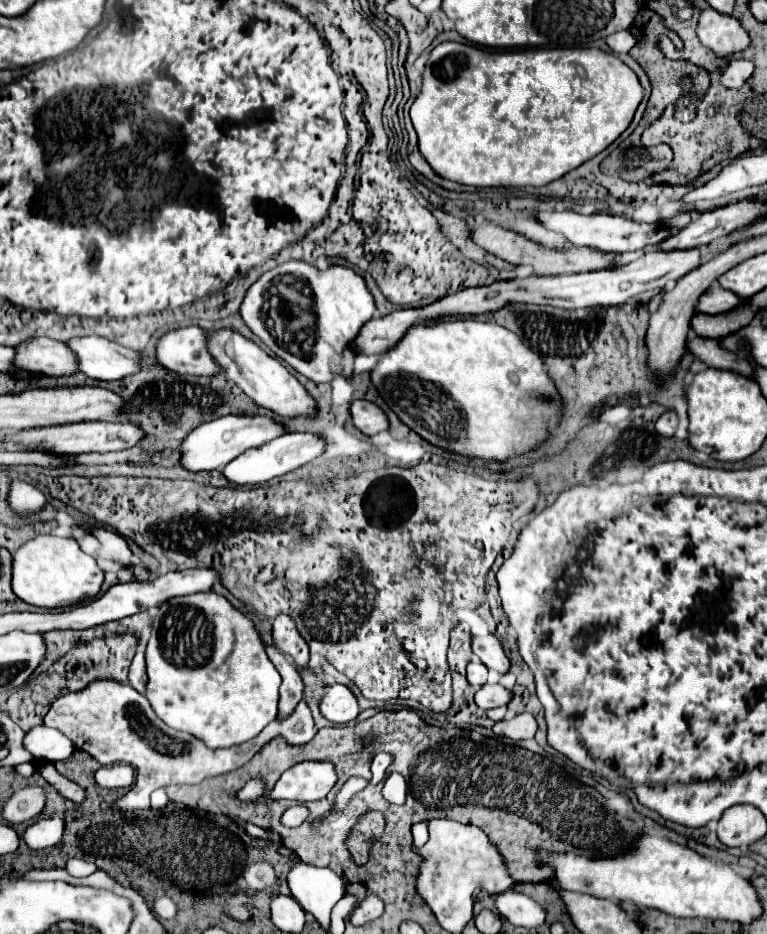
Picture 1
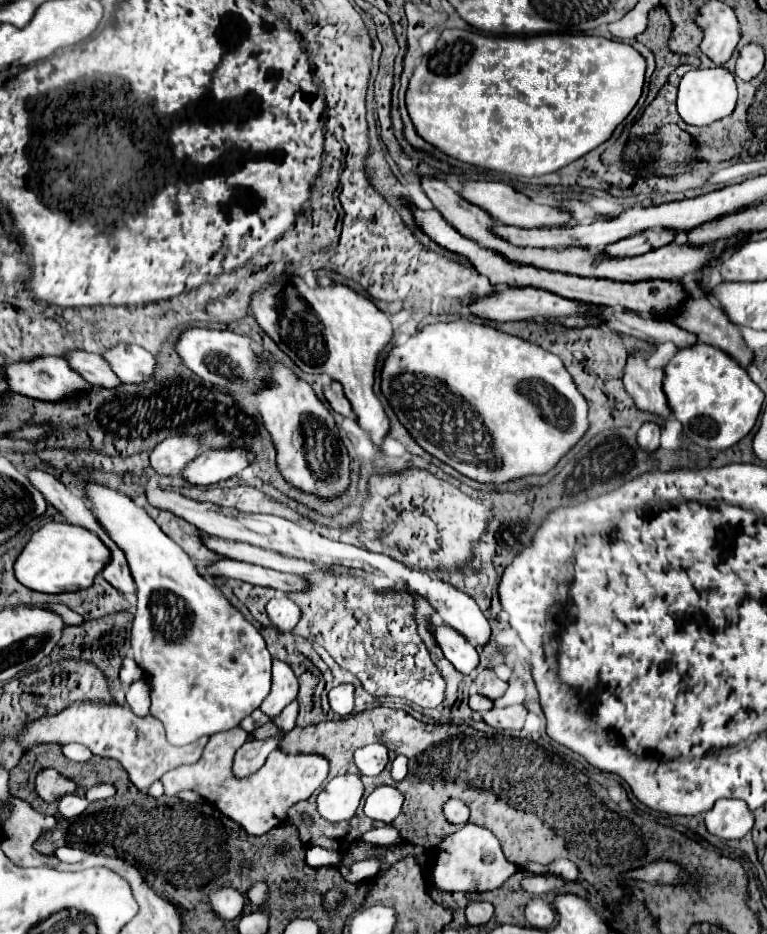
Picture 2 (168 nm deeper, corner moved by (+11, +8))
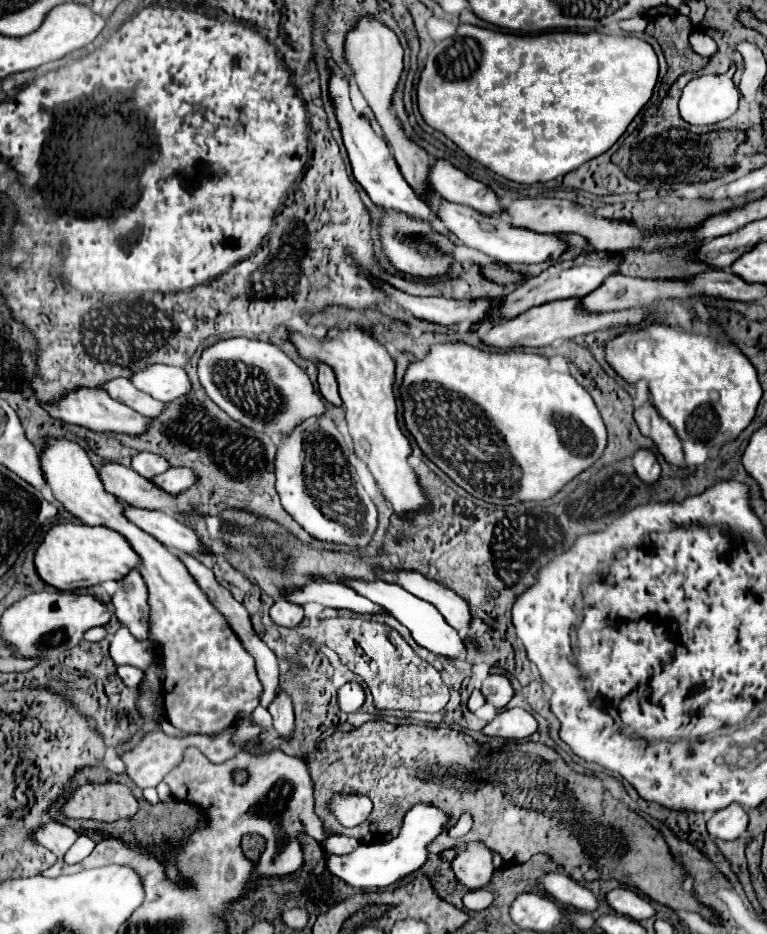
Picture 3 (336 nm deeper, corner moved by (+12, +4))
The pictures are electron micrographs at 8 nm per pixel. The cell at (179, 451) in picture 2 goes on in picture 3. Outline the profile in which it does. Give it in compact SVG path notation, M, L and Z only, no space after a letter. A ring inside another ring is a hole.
M138 452L136 456L132 456L132 470L136 470L144 478L152 478L154 474L160 474L160 472L164 472L168 468L170 468L170 464L158 454Z

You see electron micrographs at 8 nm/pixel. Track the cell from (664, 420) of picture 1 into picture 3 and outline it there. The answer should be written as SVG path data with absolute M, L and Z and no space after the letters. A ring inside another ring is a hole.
M638 450L632 458L632 464L644 484L654 484L660 478L660 464L656 462L656 456L652 452Z

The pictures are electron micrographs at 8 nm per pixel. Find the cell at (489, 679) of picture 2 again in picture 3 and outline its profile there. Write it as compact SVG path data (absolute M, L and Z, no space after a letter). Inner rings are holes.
M492 674L484 680L482 684L482 694L488 702L492 702L498 710L502 710L514 696L514 690L510 686L510 680L506 676L500 676L500 674Z

